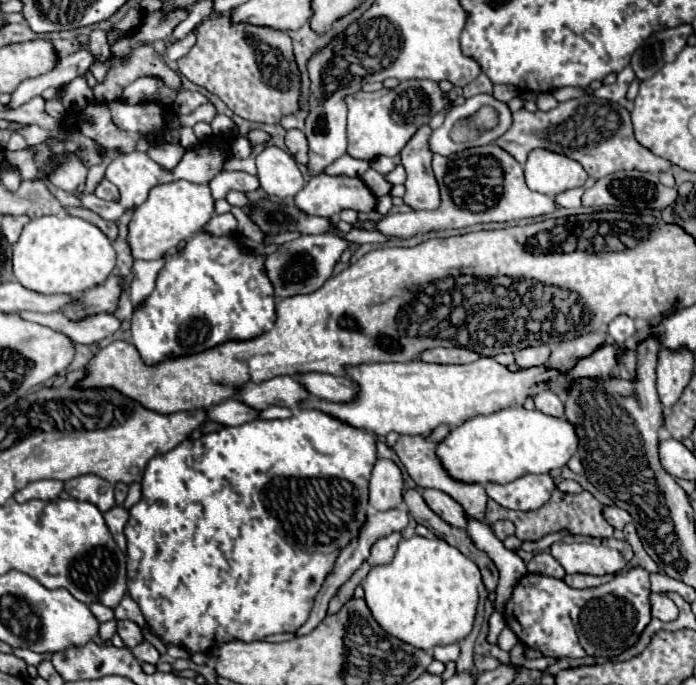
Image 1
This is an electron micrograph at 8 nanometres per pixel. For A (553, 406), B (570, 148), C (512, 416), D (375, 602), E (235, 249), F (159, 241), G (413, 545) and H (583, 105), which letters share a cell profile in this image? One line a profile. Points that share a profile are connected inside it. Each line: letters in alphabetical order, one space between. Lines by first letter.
A
B H
C
D G
E
F

